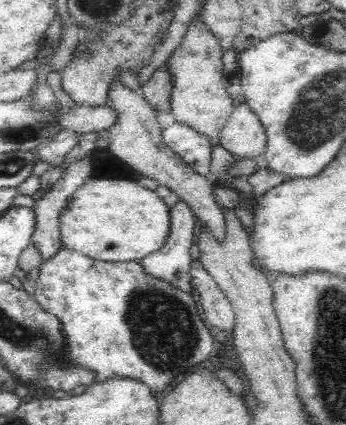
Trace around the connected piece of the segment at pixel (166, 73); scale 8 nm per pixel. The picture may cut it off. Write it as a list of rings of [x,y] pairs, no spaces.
[[[165,63],[158,70],[152,72],[148,82],[144,84],[143,91],[146,99],[153,105],[153,109],[160,110],[169,117],[171,115],[172,90],[174,90],[174,76],[169,64]]]

